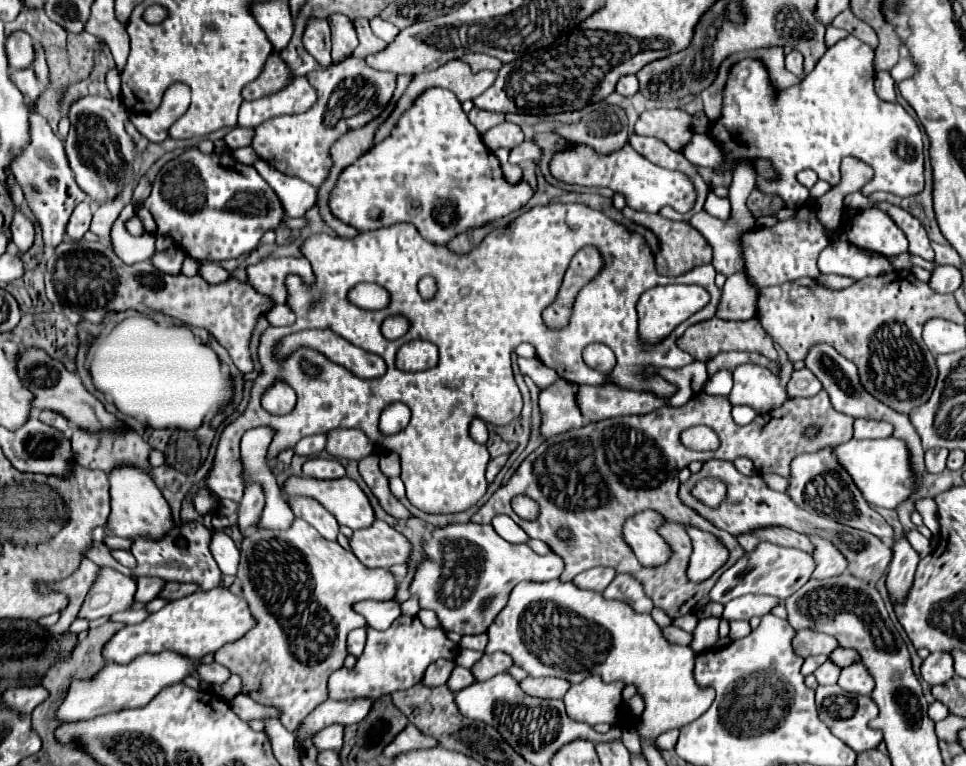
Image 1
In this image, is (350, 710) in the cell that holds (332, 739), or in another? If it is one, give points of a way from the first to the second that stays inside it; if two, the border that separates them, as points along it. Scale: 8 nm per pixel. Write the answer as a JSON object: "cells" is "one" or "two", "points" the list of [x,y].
{"cells":"two","points":[[312,739],[318,733],[321,733],[322,729],[328,728],[330,727],[330,725],[343,726]]}

